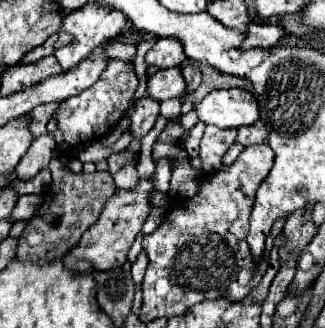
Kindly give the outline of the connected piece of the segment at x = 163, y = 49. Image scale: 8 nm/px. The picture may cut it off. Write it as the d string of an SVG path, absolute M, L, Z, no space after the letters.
M158 40L146 54L146 66L156 68L180 66L182 60L186 60L186 54L182 50L182 44L178 44L178 40Z

